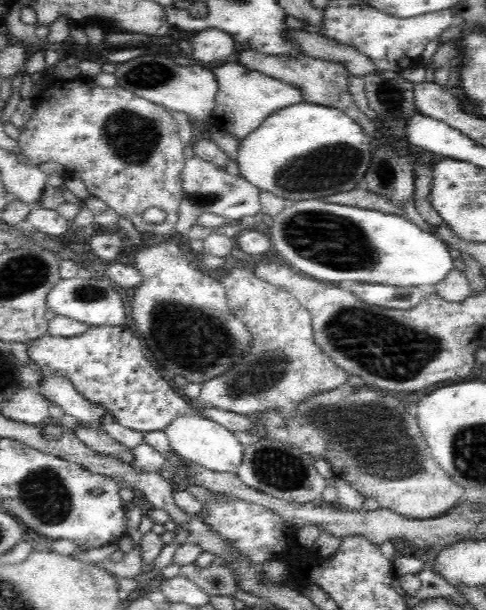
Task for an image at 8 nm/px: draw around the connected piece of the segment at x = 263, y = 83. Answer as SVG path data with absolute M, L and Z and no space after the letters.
M238 63L221 65L212 69L212 72L218 84L213 115L223 122L225 131L233 134L239 142L251 134L272 112L303 101L301 92L294 86Z

